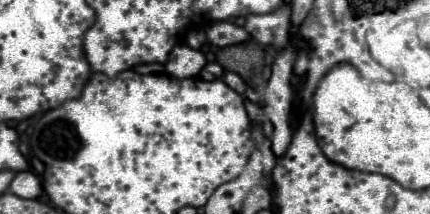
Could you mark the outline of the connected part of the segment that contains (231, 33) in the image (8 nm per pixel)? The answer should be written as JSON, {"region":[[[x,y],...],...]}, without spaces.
{"region":[[[218,21],[212,23],[210,29],[206,31],[206,37],[212,45],[216,47],[228,47],[228,45],[236,45],[236,43],[244,43],[250,39],[250,35],[246,33],[246,29],[236,27],[228,21]]]}

